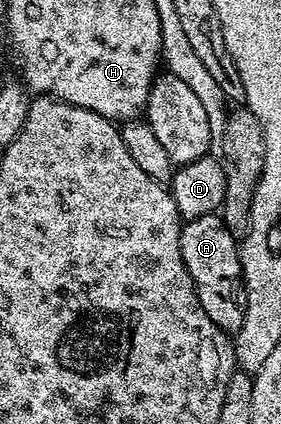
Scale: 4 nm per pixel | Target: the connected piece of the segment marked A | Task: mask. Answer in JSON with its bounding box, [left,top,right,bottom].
[181,213,245,332]

